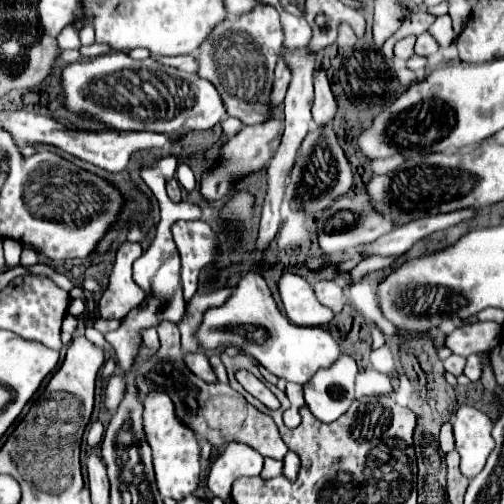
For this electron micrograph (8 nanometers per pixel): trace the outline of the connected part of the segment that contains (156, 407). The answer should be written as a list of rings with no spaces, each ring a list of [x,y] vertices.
[[[145,393],[143,397],[143,425],[147,433],[147,441],[153,449],[153,467],[155,467],[155,479],[159,493],[163,497],[183,499],[189,493],[197,489],[199,473],[201,473],[201,449],[197,435],[193,435],[191,429],[185,429],[181,421],[177,421],[173,401],[167,393]]]

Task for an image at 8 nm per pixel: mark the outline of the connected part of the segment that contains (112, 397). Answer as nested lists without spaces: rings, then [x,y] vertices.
[[[121,375],[109,377],[109,383],[107,383],[107,389],[105,389],[105,397],[103,397],[105,407],[107,407],[109,413],[115,413],[123,393],[125,393],[125,379]]]

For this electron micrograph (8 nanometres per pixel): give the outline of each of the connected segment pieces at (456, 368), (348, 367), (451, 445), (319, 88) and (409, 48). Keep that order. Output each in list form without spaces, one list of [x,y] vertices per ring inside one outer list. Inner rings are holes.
[[[451,355],[443,365],[445,365],[445,371],[449,371],[449,373],[453,373],[453,375],[457,377],[457,375],[461,375],[461,373],[463,373],[465,359],[463,359],[463,357],[459,357],[459,355]]]
[[[341,355],[329,369],[319,369],[309,383],[303,385],[305,389],[305,403],[309,405],[311,413],[323,421],[323,423],[333,423],[337,421],[351,405],[355,397],[355,375],[357,375],[357,365],[349,355]]]
[[[445,423],[441,427],[441,437],[439,437],[439,447],[443,453],[451,453],[455,451],[455,441],[453,441],[453,431],[451,431],[451,425]]]
[[[315,81],[315,99],[313,99],[313,109],[311,109],[313,121],[317,125],[331,123],[335,109],[337,109],[337,103],[331,93],[329,81]]]
[[[405,37],[405,39],[397,41],[397,43],[395,43],[395,49],[393,49],[395,57],[399,57],[399,59],[409,59],[409,57],[413,55],[413,43],[415,43],[415,37]]]

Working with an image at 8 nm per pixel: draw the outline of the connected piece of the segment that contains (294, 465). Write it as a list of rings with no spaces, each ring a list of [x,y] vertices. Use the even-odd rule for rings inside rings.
[[[289,451],[289,453],[285,455],[285,459],[283,459],[283,475],[285,475],[289,481],[293,481],[293,479],[297,477],[297,473],[299,473],[299,465],[301,465],[299,455],[293,453],[293,451]]]

